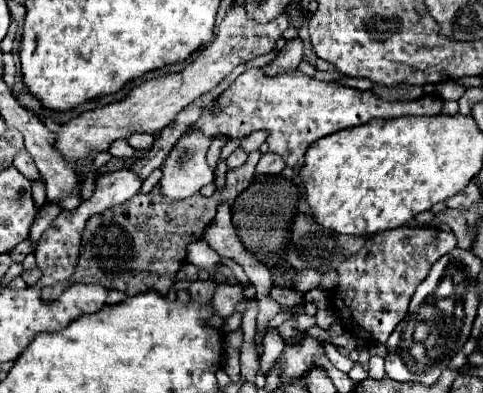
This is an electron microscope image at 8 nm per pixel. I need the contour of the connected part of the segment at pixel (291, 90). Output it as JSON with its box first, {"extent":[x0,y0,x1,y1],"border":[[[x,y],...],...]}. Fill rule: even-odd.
{"extent":[189,68,441,170],"border":[[[249,68],[221,96],[217,96],[209,108],[203,110],[189,132],[201,132],[209,138],[243,138],[251,132],[263,130],[267,132],[269,150],[279,154],[289,168],[301,170],[307,148],[331,132],[365,124],[371,118],[387,120],[405,114],[439,114],[441,102],[441,96],[435,94],[411,102],[389,102],[369,90],[357,90],[337,82],[321,82],[299,70],[269,76],[263,68]]]}

